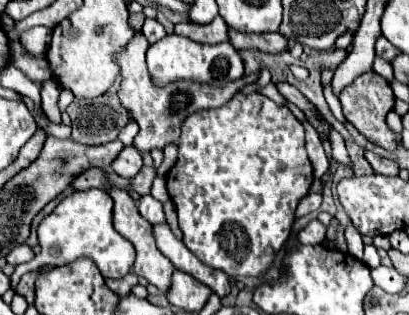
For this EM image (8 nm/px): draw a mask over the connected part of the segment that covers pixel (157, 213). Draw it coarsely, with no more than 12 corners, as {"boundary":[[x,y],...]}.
{"boundary":[[153,196],[139,198],[139,212],[151,224],[165,222],[163,204]]}

